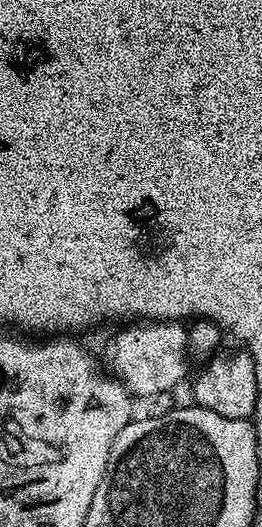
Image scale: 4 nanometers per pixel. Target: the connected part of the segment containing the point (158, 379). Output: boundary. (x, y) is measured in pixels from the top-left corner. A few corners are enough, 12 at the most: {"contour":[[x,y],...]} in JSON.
{"contour":[[176,321],[129,323],[104,364],[134,398],[169,393],[191,365]]}

